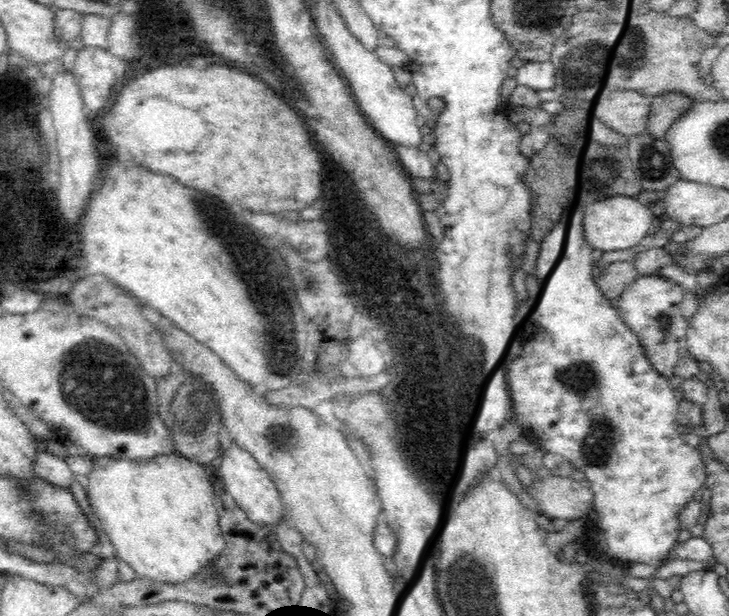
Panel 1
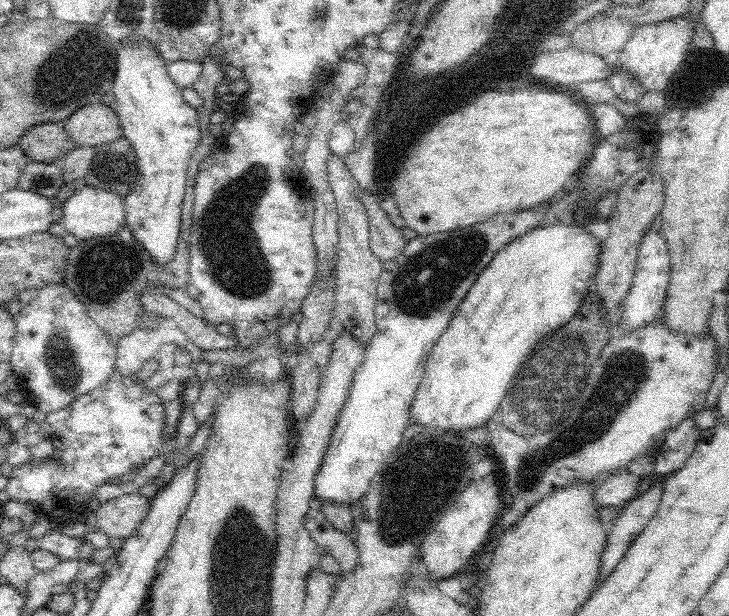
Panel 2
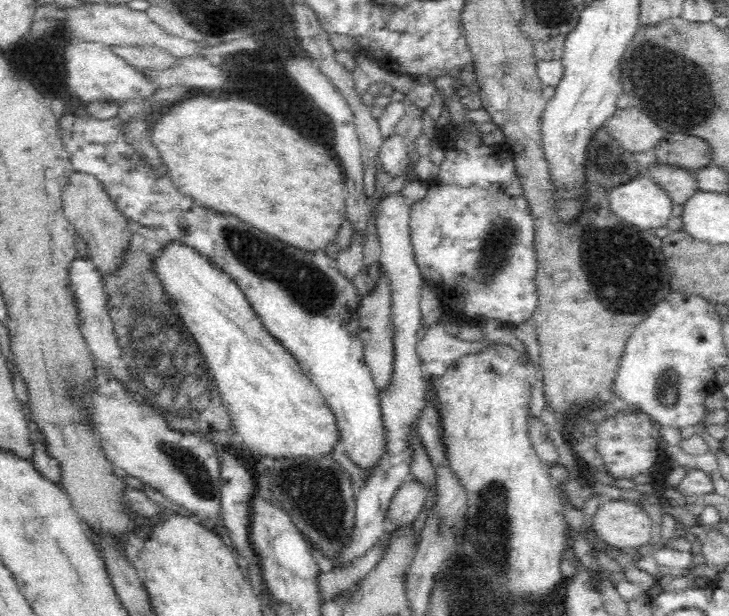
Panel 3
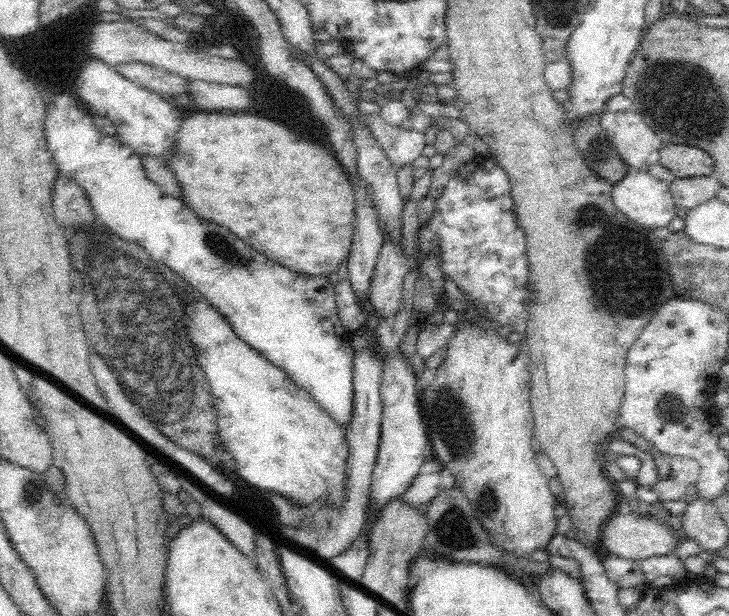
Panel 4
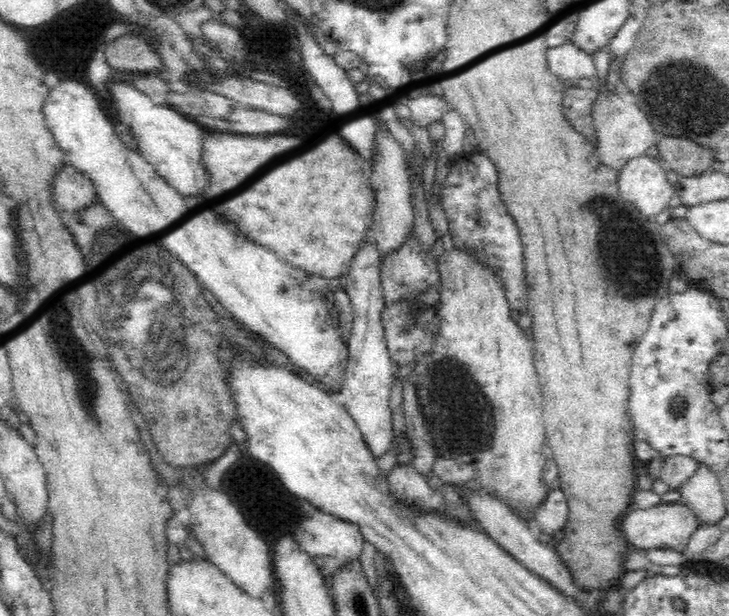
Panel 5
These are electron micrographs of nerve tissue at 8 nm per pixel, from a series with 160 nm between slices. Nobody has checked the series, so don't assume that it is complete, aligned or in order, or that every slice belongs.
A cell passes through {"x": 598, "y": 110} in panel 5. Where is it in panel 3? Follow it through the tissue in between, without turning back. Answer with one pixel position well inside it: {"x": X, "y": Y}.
{"x": 634, "y": 129}

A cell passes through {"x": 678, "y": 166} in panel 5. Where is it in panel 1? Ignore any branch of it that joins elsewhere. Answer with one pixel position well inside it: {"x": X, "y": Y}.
{"x": 669, "y": 106}

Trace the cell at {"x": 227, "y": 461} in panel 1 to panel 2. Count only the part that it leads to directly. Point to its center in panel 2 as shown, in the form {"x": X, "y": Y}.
{"x": 448, "y": 548}

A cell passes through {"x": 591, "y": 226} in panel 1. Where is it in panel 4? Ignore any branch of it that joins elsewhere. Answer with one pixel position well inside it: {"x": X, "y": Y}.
{"x": 639, "y": 197}

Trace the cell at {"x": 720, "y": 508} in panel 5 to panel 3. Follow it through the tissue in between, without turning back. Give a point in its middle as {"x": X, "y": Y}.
{"x": 718, "y": 551}

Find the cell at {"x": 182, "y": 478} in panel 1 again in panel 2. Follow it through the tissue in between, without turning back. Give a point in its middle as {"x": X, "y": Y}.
{"x": 547, "y": 564}

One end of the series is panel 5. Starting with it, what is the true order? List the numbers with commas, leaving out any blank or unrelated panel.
5, 4, 3, 2, 1

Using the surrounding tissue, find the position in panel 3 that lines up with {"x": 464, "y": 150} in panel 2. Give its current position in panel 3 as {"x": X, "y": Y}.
{"x": 264, "y": 150}

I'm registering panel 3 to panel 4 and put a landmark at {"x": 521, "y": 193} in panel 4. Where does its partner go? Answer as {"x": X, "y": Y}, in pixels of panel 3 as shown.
{"x": 523, "y": 190}

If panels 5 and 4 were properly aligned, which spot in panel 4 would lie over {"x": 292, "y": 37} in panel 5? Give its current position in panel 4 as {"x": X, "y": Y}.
{"x": 280, "y": 23}

